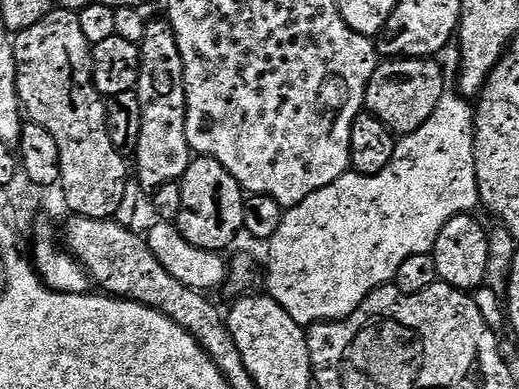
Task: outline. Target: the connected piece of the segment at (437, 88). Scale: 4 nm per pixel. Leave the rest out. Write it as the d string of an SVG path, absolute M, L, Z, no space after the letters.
M394 56L380 60L367 83L364 108L399 135L416 131L446 94L445 72L432 58Z

